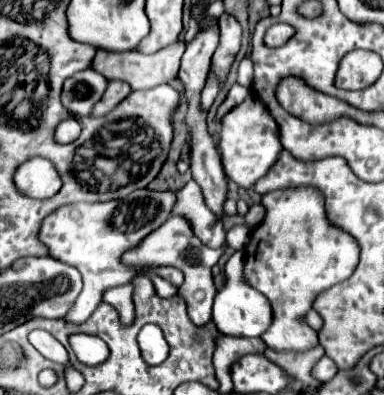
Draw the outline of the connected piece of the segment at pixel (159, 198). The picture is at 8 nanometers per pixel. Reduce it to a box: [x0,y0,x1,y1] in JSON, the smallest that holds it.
[40,189,176,325]

